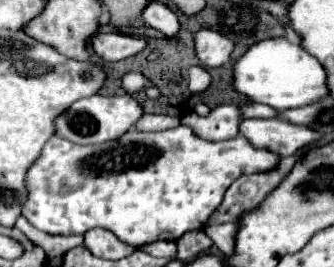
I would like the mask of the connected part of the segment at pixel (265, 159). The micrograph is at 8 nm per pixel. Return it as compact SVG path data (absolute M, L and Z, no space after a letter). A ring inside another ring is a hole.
M185 125L159 133L141 133L133 129L121 139L101 145L73 145L53 135L25 175L27 201L21 215L33 227L49 235L83 235L93 227L101 227L137 249L155 241L177 241L183 233L203 227L207 217L221 203L225 189L239 179L241 173L267 171L273 169L277 161L279 157L275 153L255 149L247 139L235 137L211 143L195 137Z

